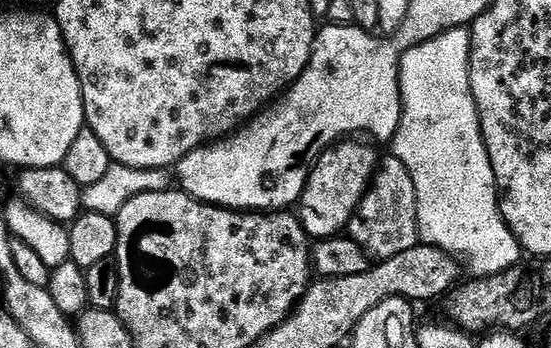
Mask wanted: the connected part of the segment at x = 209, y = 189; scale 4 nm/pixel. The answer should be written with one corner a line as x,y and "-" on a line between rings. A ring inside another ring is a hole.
325,24
322,30
320,27
313,40
308,66
288,90
236,132
192,150
182,162
177,163
175,173
181,181
178,182
180,189
200,202
223,206
227,210
281,212
292,207
289,206
292,202
293,205
300,203
314,162
338,140
360,135
357,134
360,130
366,130
378,138
378,143
392,143
401,127
401,64
399,50
377,36
356,24

